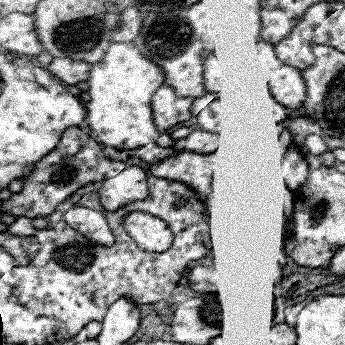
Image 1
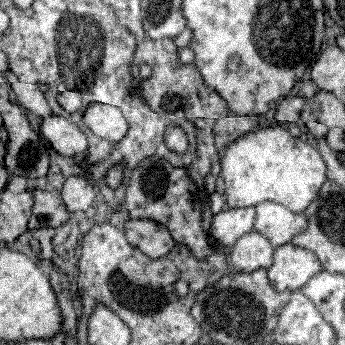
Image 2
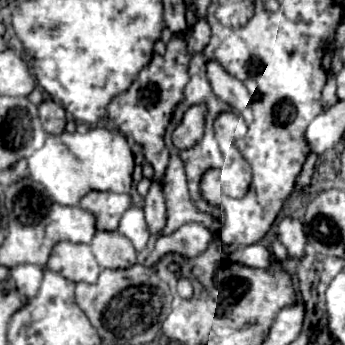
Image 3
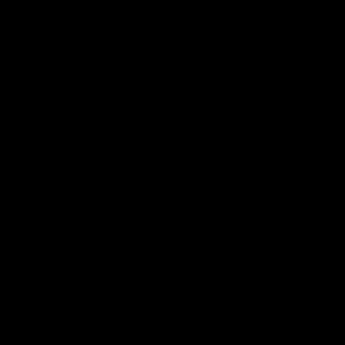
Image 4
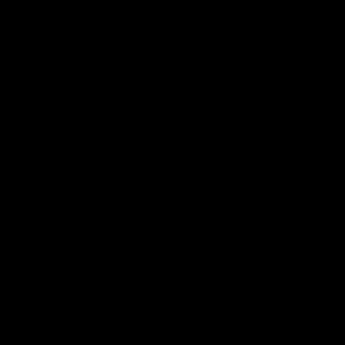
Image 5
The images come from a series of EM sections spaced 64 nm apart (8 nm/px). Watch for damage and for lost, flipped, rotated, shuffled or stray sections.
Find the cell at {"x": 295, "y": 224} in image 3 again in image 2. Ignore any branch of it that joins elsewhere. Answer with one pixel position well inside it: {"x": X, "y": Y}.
{"x": 78, "y": 193}

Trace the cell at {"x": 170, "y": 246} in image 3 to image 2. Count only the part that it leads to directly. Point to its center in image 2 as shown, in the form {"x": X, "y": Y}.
{"x": 154, "y": 239}

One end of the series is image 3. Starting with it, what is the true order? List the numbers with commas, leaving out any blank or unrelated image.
3, 1, 2

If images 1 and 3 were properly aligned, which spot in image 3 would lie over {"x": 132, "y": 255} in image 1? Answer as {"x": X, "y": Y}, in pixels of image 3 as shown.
{"x": 255, "y": 155}

